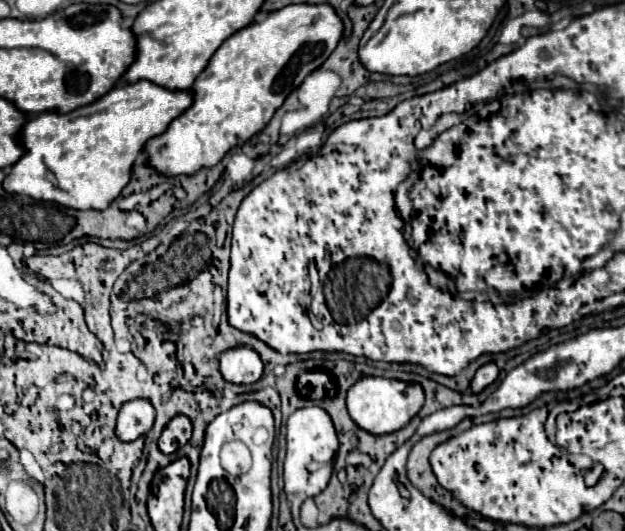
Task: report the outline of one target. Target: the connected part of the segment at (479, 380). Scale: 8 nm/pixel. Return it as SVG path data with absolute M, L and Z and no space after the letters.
M495 363L483 365L483 367L475 373L475 377L473 377L473 381L471 381L471 391L473 391L473 393L481 393L487 385L491 385L491 383L497 379L497 375L499 375L499 369L497 369Z

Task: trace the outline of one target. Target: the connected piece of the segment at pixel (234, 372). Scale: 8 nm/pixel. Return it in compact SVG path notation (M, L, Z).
M235 347L219 357L221 375L235 385L253 385L263 375L263 363L251 347Z

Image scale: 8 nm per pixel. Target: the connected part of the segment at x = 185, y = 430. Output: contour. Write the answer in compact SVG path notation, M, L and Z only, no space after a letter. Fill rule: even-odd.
M185 415L173 417L159 437L159 449L163 453L175 453L191 439L191 421Z

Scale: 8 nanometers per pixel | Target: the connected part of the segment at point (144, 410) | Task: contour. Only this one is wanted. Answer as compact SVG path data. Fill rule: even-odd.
M145 399L129 401L119 409L115 435L123 443L135 441L137 437L151 431L153 419L155 419L155 409L151 407L151 403L147 403Z

